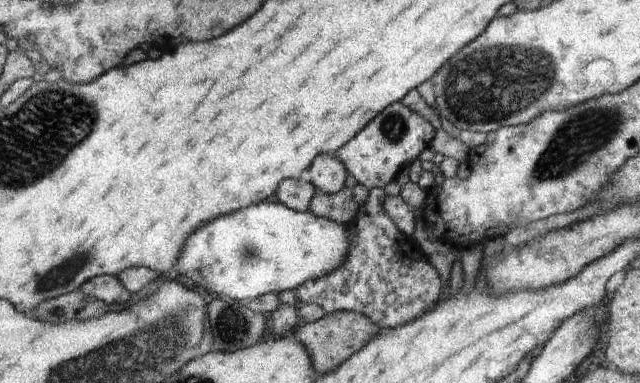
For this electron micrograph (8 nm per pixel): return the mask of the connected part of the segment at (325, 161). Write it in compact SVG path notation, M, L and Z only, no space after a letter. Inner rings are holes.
M320 154L310 165L310 183L326 194L336 194L346 187L347 168L336 156Z

